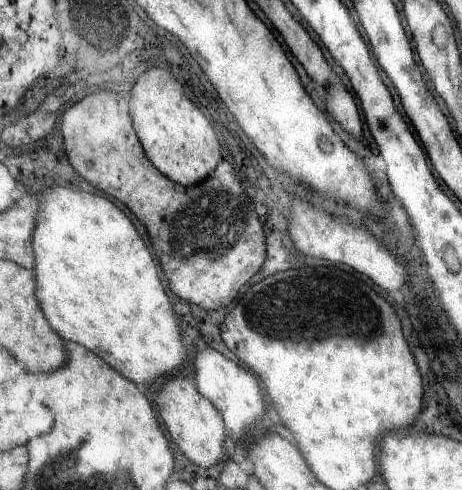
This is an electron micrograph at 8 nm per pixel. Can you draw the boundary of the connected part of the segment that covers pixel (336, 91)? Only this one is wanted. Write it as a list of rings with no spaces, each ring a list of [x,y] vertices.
[[[339,82],[326,88],[326,90],[328,90],[326,92],[326,104],[328,104],[330,114],[336,116],[338,124],[344,130],[348,130],[354,136],[360,136],[364,122],[362,122],[356,109],[355,98]]]

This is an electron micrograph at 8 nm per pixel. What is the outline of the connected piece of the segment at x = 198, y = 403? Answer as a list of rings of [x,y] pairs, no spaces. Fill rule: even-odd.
[[[186,376],[173,378],[164,383],[164,388],[156,392],[156,404],[158,412],[166,430],[170,432],[174,442],[181,452],[194,465],[202,468],[210,468],[218,458],[222,458],[222,444],[225,444],[226,430],[222,422],[219,409],[211,403],[199,389],[193,385],[192,380],[186,380]]]

